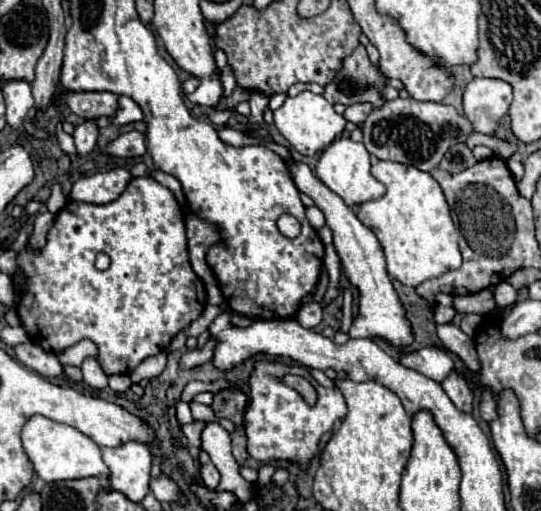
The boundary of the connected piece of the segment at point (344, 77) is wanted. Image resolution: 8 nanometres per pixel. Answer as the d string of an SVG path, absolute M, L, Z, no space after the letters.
M359 45L353 55L349 55L343 61L341 71L325 87L323 97L329 103L363 103L371 101L373 107L381 107L383 99L379 97L379 91L385 87L385 77L381 75L379 67L373 67L369 63L369 57L365 53L365 47Z

